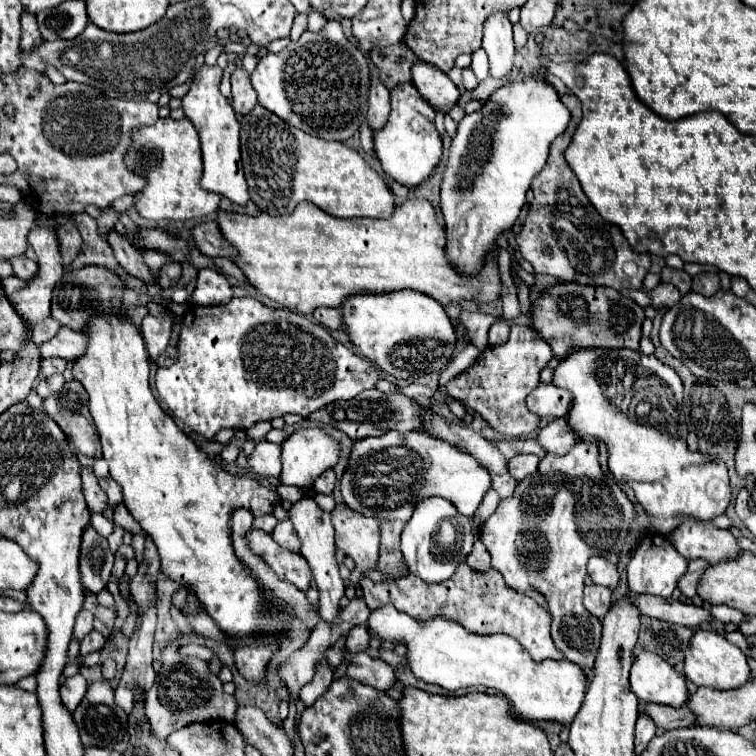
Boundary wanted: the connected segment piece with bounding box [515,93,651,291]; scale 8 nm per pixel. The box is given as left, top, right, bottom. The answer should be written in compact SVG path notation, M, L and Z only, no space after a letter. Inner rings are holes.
M559 93L559 99L567 105L571 111L569 127L563 135L559 135L551 143L549 159L543 171L531 181L531 189L535 193L535 199L529 205L527 219L517 233L517 251L519 255L533 265L535 273L553 275L561 281L573 281L581 285L603 285L613 287L617 291L621 289L639 289L643 283L643 277L647 275L651 261L647 253L641 253L639 257L629 247L627 239L623 237L621 229L617 225L611 225L601 219L597 209L589 203L585 197L577 175L567 165L563 151L567 149L575 127L581 119L581 103L573 93ZM635 263L637 273L627 275L625 265Z

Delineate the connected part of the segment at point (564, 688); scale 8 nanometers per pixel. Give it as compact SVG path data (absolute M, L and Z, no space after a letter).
M391 605L387 607L387 619L377 619L377 635L381 639L407 643L407 667L425 683L441 685L447 691L487 687L505 695L513 705L513 713L527 721L559 721L571 725L583 703L587 677L577 663L565 659L545 659L537 663L517 639L507 635L471 635L463 631L459 623L443 617L417 621L409 615L403 617L403 613Z

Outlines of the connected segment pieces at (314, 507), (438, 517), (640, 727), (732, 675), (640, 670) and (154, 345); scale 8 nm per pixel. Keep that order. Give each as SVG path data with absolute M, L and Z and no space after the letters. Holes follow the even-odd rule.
M305 495L301 497L297 503L293 503L293 507L289 509L289 519L295 525L295 531L301 539L301 555L307 559L307 563L311 565L313 571L313 581L319 589L319 615L321 619L325 619L327 623L331 623L339 611L341 611L341 597L345 591L343 579L339 577L339 565L337 565L337 557L335 557L335 531L331 525L331 513L323 511L313 497Z
M431 497L431 499L417 503L413 517L405 523L405 529L401 533L401 553L411 575L417 575L427 583L441 583L441 581L447 581L455 573L457 565L467 559L467 555L473 549L473 541L475 541L475 533L473 533L471 519L461 517L451 501L443 497ZM449 517L459 523L459 531L453 541L453 551L441 551L443 557L435 557L435 545L437 545L437 533L439 533L437 527L443 519L449 519Z
M643 713L643 715L639 715L639 719L637 719L637 729L635 729L635 751L637 751L637 755L647 747L647 743L655 737L655 723L653 723L653 719L647 715L647 713Z
M697 629L691 637L691 643L685 651L685 677L697 687L715 687L715 689L735 689L751 679L751 669L747 657L739 647L729 643L725 635L709 629Z
M639 653L631 667L631 689L641 703L683 707L689 701L687 681L657 653Z
M165 311L163 315L147 315L141 325L141 335L145 339L149 355L155 359L167 345L173 329L173 313Z

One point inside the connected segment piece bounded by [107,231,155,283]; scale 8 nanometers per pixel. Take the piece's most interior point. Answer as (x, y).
(129, 258)

